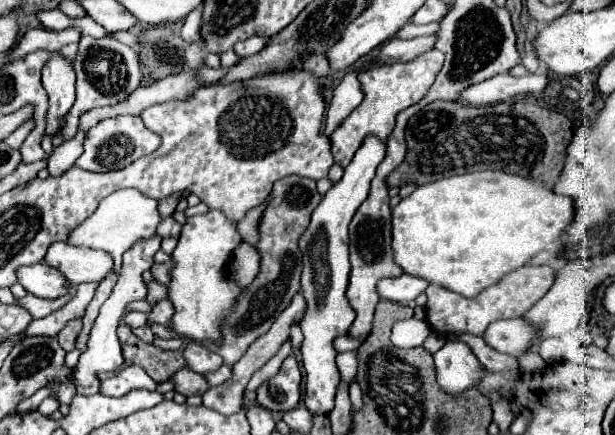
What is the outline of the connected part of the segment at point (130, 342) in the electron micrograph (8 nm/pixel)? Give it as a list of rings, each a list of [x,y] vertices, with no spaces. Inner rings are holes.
[[[127,324],[117,328],[121,346],[123,346],[123,366],[139,364],[155,382],[167,382],[175,376],[177,370],[187,366],[187,360],[181,356],[181,350],[165,352],[153,344],[141,342]]]

